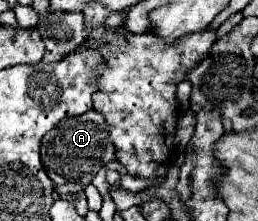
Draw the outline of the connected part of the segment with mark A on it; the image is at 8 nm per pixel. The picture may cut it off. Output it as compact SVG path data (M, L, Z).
M93 109L79 117L63 119L41 143L41 163L55 185L65 185L69 181L89 185L95 173L111 161L115 161L115 149L113 141L109 141L109 125L105 125L105 117Z

